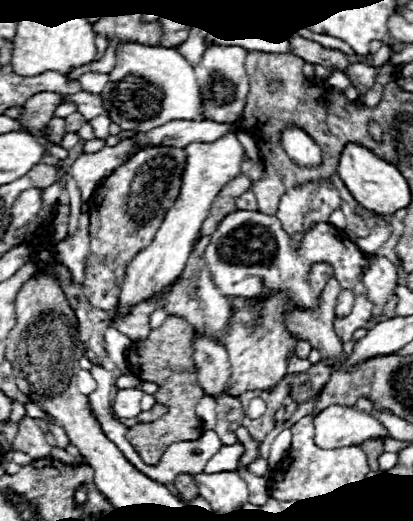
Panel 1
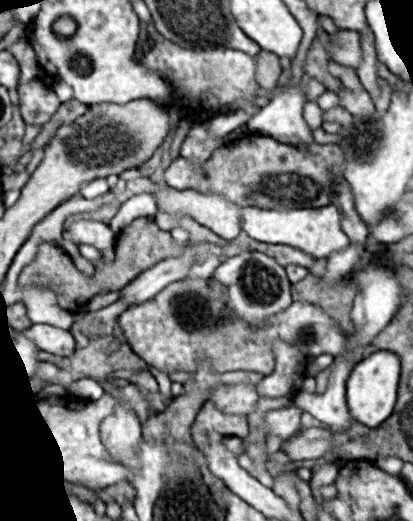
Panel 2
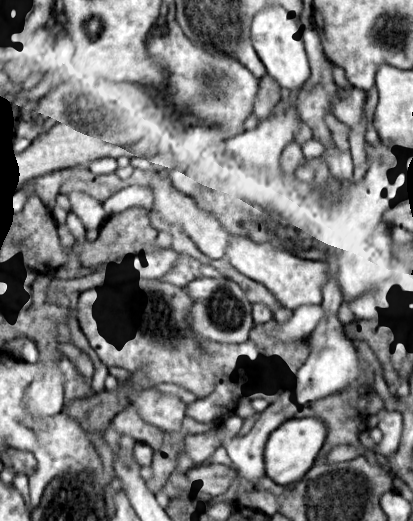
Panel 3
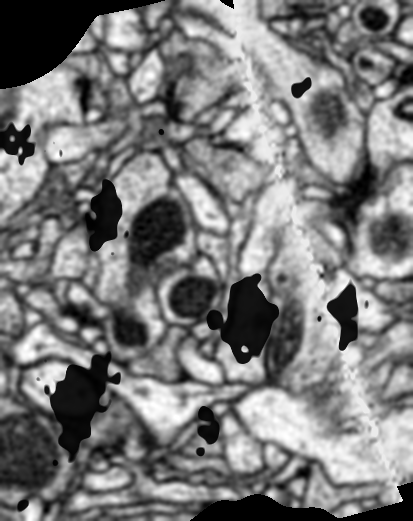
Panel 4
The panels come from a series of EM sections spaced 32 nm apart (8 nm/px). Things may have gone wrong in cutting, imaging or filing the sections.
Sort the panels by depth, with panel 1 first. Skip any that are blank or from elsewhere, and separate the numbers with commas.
1, 2, 3, 4

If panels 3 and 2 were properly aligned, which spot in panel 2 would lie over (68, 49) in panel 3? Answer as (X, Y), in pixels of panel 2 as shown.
(67, 89)

